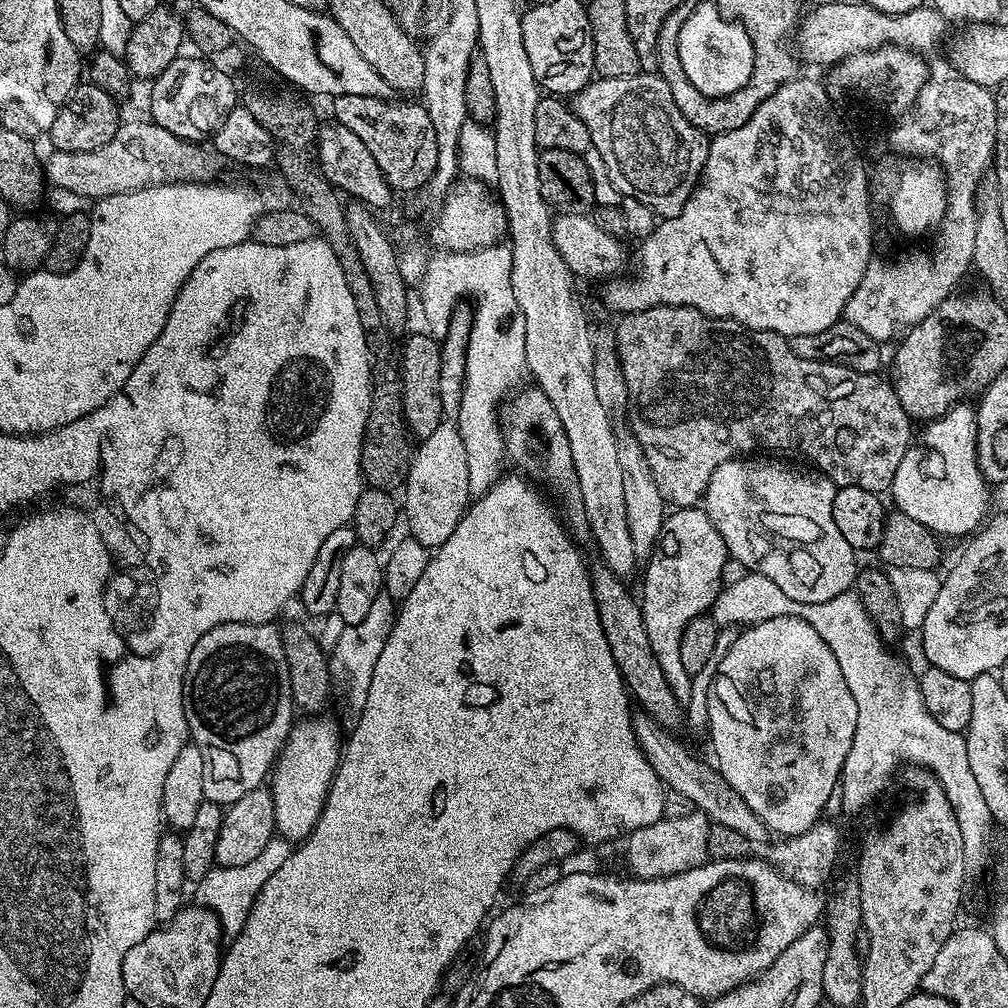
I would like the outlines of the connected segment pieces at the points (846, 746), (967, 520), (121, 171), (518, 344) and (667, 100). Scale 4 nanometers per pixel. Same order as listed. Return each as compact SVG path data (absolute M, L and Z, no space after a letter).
M789 614L770 618L761 624L745 627L734 646L728 649L726 658L718 666L717 676L713 680L712 693L709 698L709 720L707 735L712 735L712 752L716 755L715 767L733 791L739 793L745 804L767 825L769 833L787 838L802 834L816 825L825 815L824 807L833 803L838 792L840 771L846 762L846 754L850 754L850 742L854 742L854 730L858 726L858 706L854 702L854 694L850 694L850 686L846 686L846 678L842 674L842 666L834 656L834 650L822 640L818 630L804 620L803 615Z
M968 402L956 404L945 416L931 421L921 436L919 433L918 439L902 458L890 489L890 497L896 503L893 505L899 512L914 518L914 522L922 522L922 526L942 538L971 537L990 516L990 485L985 480L980 469L980 460L976 457L976 408L970 405Z
M151 119L132 120L121 123L120 129L106 142L106 146L98 146L98 150L85 152L58 152L53 151L52 157L46 160L46 180L49 185L61 188L64 192L73 192L76 196L113 196L123 192L133 192L139 188L149 188L155 184L172 184L176 180L188 180L191 184L206 184L217 179L216 176L226 166L226 160L215 147L204 142L183 140L170 130L158 126Z
M493 246L479 248L477 252L440 250L435 254L429 255L426 274L418 285L427 331L443 338L453 312L463 301L460 299L463 296L472 299L475 340L474 347L466 350L458 425L469 463L469 490L473 497L485 496L500 479L500 459L503 461L506 456L500 413L502 405L521 387L520 379L526 376L526 322L518 306L518 298L514 298L512 250L508 246Z
M641 74L639 76L627 76L626 78L593 79L581 92L571 97L570 108L571 111L575 112L576 119L581 120L586 126L586 130L588 131L587 139L590 141L590 144L592 140L597 154L600 155L599 163L608 171L610 182L614 182L614 186L620 191L621 197L629 196L630 198L638 198L638 202L646 202L646 206L650 206L650 210L660 218L676 216L680 213L682 206L686 206L690 194L696 189L696 185L699 184L700 175L704 173L710 140L705 133L695 128L684 117L682 110L678 110L678 106L674 102L674 94L671 93L670 86L664 81L663 76L659 74Z

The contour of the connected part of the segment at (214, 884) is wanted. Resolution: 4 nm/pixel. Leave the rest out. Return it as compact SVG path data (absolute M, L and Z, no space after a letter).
M274 838L270 842L266 842L262 854L258 854L258 858L254 858L254 862L246 862L246 866L213 867L212 871L206 874L206 878L199 881L199 903L203 907L209 908L219 918L221 929L227 935L229 932L229 937L239 936L240 931L248 922L248 916L252 913L252 907L258 894L266 886L266 882L270 882L272 875L280 869L282 862L286 862L286 858L290 858L292 850L293 845L289 841Z

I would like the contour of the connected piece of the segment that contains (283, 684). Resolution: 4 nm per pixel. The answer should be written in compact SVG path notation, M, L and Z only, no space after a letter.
M230 622L222 626L214 626L214 630L202 634L202 638L198 638L194 650L190 650L190 662L186 666L186 674L184 675L184 713L188 719L188 731L191 739L199 744L202 750L202 762L204 763L202 790L204 791L204 799L209 805L227 806L238 802L238 798L242 798L242 794L250 794L250 790L261 787L269 779L278 759L278 754L283 752L284 744L292 733L294 727L292 712L294 713L294 705L290 670L286 666L286 654L284 653L284 643L280 637L280 628L275 623L243 624L242 622Z

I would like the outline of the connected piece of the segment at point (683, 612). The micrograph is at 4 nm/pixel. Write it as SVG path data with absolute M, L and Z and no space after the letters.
M703 507L676 508L673 513L665 519L660 539L646 561L642 607L654 658L658 658L670 690L677 699L686 702L690 698L692 674L682 666L683 632L692 619L705 615L718 598L725 585L724 568L730 557L722 534Z

